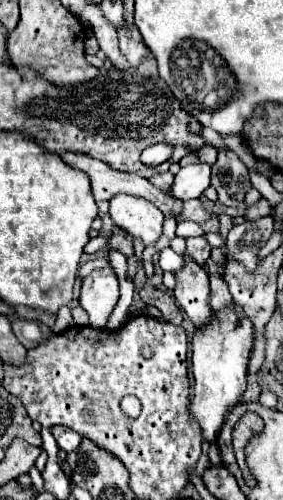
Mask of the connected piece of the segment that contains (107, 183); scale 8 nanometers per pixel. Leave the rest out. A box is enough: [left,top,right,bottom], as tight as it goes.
[61,151,181,215]

